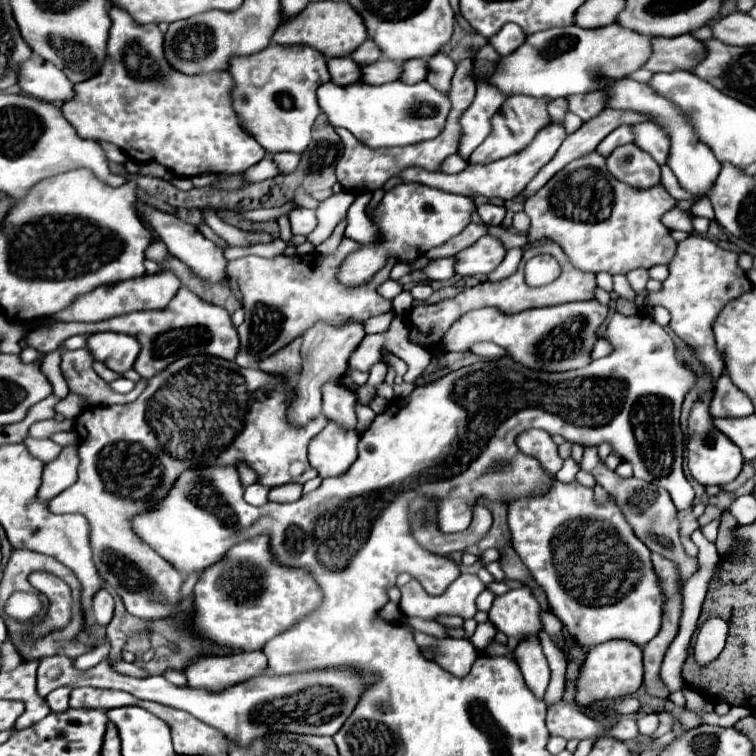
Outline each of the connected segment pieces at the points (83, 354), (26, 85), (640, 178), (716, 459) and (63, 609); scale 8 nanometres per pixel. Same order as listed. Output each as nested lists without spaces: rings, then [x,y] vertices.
[[[63,350],[61,358],[61,372],[69,384],[69,390],[89,398],[89,405],[113,406],[113,404],[125,404],[133,402],[147,386],[147,380],[141,378],[135,388],[129,394],[117,394],[111,390],[111,386],[99,378],[93,370],[93,358],[89,350]]]
[[[33,56],[31,62],[23,64],[17,84],[25,94],[57,106],[75,98],[75,88],[69,78],[57,66],[43,62],[43,58],[39,56]]]
[[[623,144],[607,156],[607,170],[635,190],[647,190],[661,182],[659,164],[635,144]]]
[[[707,392],[701,396],[699,402],[693,404],[689,412],[689,442],[687,442],[687,466],[691,476],[703,484],[703,486],[723,486],[727,482],[733,482],[737,474],[743,468],[743,456],[739,454],[739,448],[713,426],[713,416],[709,414],[709,402],[713,398],[713,392]]]
[[[33,572],[29,576],[29,582],[40,593],[45,593],[47,598],[51,599],[45,618],[25,632],[29,638],[37,640],[53,630],[65,628],[71,622],[71,590],[63,580],[49,576],[46,572]]]

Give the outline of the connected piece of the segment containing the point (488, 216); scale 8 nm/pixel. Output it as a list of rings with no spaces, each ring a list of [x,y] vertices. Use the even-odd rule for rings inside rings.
[[[481,204],[481,206],[477,206],[477,212],[479,212],[481,220],[489,226],[499,226],[505,216],[505,208],[495,206],[495,204]]]

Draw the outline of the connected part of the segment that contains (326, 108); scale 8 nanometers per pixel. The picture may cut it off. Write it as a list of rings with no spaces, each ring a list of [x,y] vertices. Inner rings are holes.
[[[395,80],[381,86],[371,86],[363,82],[339,86],[335,82],[325,82],[317,90],[317,98],[321,110],[327,114],[333,126],[347,128],[357,140],[361,140],[369,148],[409,146],[431,140],[445,128],[445,120],[451,110],[449,94],[435,90],[427,80],[417,84]]]

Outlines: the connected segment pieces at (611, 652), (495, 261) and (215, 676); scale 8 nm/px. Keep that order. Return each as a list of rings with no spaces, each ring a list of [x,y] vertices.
[[[603,642],[587,652],[587,658],[579,668],[579,676],[575,682],[575,702],[587,708],[593,702],[623,698],[627,694],[633,694],[641,686],[641,682],[643,682],[641,648],[631,646],[631,642]]]
[[[483,236],[471,248],[465,248],[459,254],[455,254],[455,258],[459,258],[457,274],[463,278],[465,276],[487,276],[501,264],[505,254],[507,254],[507,248],[503,246],[499,238]]]
[[[239,652],[231,656],[203,658],[203,662],[195,662],[191,670],[185,670],[185,676],[191,688],[219,690],[243,678],[259,676],[265,666],[267,656],[263,652]]]

